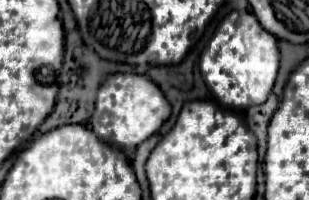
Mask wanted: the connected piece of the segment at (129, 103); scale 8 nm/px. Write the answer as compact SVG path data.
M110 74L98 90L96 110L90 118L90 126L106 144L116 144L122 148L136 148L148 140L170 116L170 102L164 98L162 90L148 78L140 74Z

